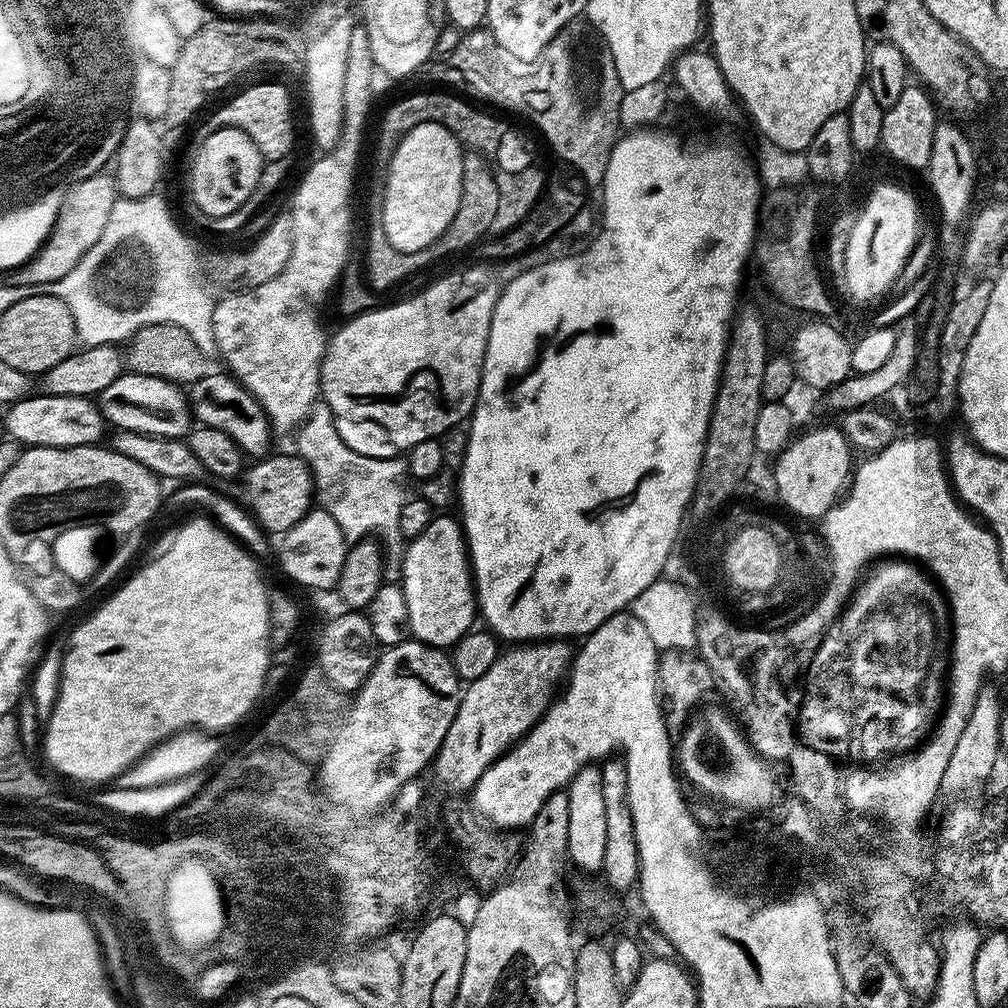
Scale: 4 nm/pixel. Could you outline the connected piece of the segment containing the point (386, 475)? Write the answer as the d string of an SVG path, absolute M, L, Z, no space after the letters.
M318 402L313 405L308 419L301 425L297 435L299 438L296 450L300 458L308 463L308 468L312 472L314 496L319 507L323 508L326 514L330 514L334 522L338 522L344 539L348 542L363 541L371 532L388 532L391 528L392 531L399 529L406 493L400 489L401 481L395 481L392 478L392 458L387 459L384 464L372 464L374 457L366 457L346 446L338 434L337 425L332 408L326 402Z

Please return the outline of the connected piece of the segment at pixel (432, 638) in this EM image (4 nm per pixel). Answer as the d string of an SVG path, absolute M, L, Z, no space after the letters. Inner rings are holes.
M448 514L433 515L432 520L417 536L411 537L408 549L404 552L404 580L402 587L406 598L408 611L408 627L415 639L434 648L447 649L457 644L460 639L473 627L474 592L471 587L464 588L464 583L470 580L470 564L466 559L466 541L462 535L462 528L455 519Z

